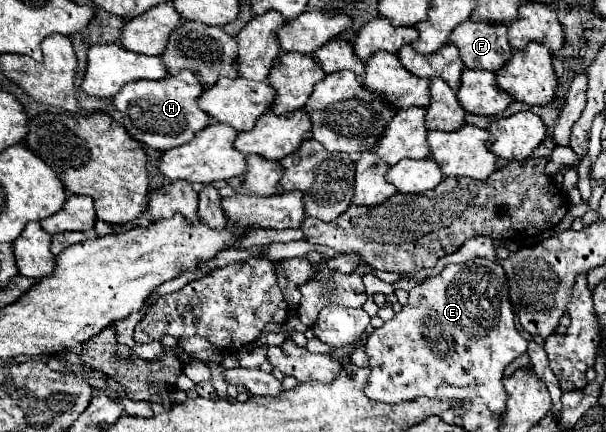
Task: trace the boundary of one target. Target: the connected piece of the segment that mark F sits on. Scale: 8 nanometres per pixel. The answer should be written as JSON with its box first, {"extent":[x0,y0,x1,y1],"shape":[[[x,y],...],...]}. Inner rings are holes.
{"extent":[448,19,512,71],"shape":[[[468,19],[450,33],[448,43],[458,47],[466,69],[498,71],[512,55],[508,27],[502,23],[474,23]]]}

